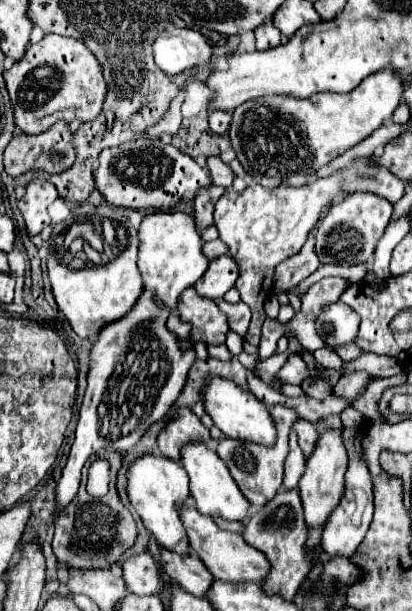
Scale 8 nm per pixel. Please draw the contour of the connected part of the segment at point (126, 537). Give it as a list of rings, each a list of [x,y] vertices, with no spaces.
[[[88,464],[82,472],[82,486],[78,496],[66,506],[66,510],[60,512],[58,520],[54,522],[56,532],[52,540],[52,550],[56,554],[58,564],[62,564],[68,570],[94,570],[94,568],[104,568],[108,570],[114,566],[122,554],[136,544],[138,530],[136,522],[130,514],[130,510],[122,504],[118,490],[114,486],[114,480],[110,482],[110,492],[102,498],[94,498],[86,492],[86,470]]]

